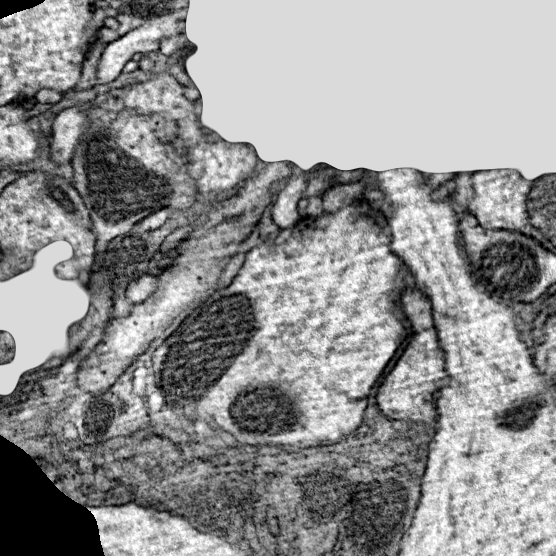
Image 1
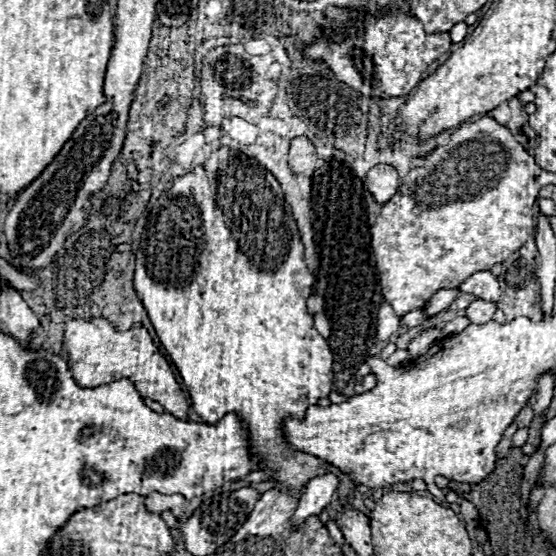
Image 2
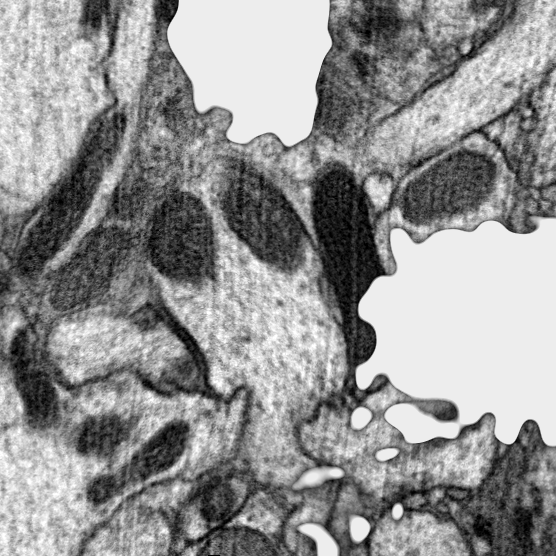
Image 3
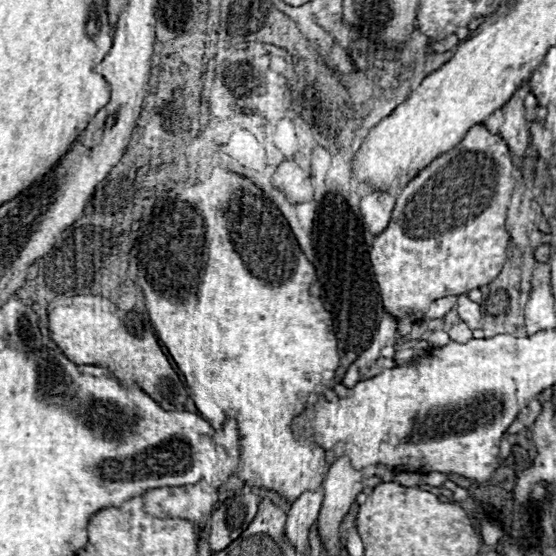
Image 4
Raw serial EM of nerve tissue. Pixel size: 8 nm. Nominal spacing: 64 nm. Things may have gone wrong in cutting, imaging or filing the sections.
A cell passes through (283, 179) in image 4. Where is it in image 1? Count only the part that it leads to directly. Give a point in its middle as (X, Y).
(142, 286)

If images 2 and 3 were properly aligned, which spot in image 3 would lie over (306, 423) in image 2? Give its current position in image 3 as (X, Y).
(315, 421)

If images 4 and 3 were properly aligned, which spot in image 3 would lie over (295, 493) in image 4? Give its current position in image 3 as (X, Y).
(295, 503)

